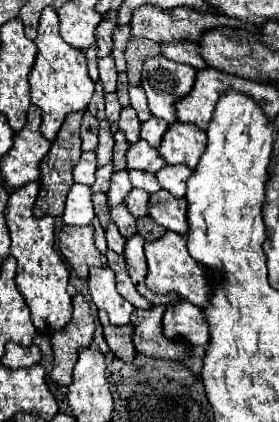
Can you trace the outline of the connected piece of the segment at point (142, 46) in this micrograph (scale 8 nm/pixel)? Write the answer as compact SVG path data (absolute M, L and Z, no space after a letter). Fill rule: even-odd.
M132 37L130 45L126 47L126 61L128 61L128 81L130 85L140 85L140 73L142 73L142 63L148 57L158 57L160 55L160 45L150 39L142 37Z

